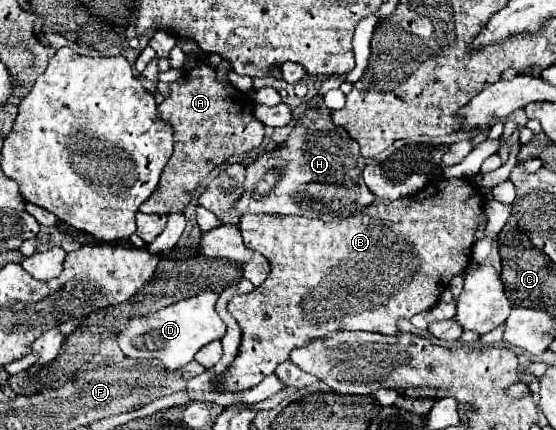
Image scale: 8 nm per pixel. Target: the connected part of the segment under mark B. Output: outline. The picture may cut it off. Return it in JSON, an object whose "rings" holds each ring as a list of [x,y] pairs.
{"rings":[[[438,177],[436,181],[432,181],[428,187],[424,187],[420,193],[408,195],[408,197],[400,197],[396,201],[384,199],[374,195],[376,203],[366,205],[362,211],[356,211],[350,217],[342,217],[336,221],[322,221],[322,219],[306,219],[300,215],[244,215],[242,223],[240,223],[240,231],[244,237],[246,247],[262,253],[270,265],[272,265],[272,273],[270,279],[266,279],[260,287],[256,287],[254,291],[246,293],[246,295],[238,295],[230,301],[228,309],[230,313],[236,317],[238,325],[242,327],[242,345],[238,349],[238,357],[234,361],[234,365],[230,365],[230,369],[222,375],[222,385],[230,391],[246,391],[254,385],[258,385],[264,377],[272,375],[276,371],[276,367],[288,359],[290,351],[298,345],[304,345],[304,341],[312,341],[312,339],[320,339],[320,337],[328,337],[332,331],[340,331],[340,329],[348,329],[348,331],[378,331],[378,333],[386,333],[386,335],[394,335],[398,333],[398,321],[400,319],[412,319],[416,313],[422,313],[426,309],[432,309],[442,293],[444,285],[450,285],[454,275],[464,273],[464,269],[472,263],[472,245],[474,245],[474,235],[480,223],[486,223],[486,211],[484,211],[484,197],[480,195],[478,187],[470,183],[468,177]]]}

